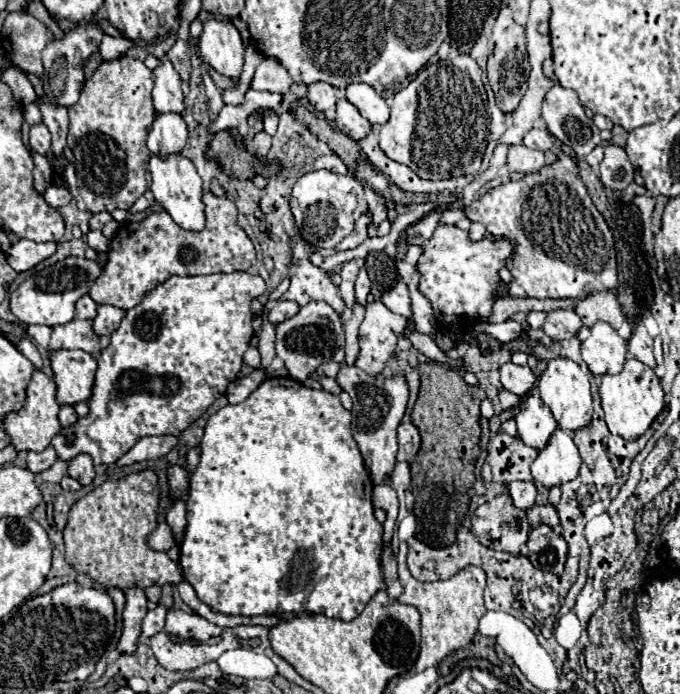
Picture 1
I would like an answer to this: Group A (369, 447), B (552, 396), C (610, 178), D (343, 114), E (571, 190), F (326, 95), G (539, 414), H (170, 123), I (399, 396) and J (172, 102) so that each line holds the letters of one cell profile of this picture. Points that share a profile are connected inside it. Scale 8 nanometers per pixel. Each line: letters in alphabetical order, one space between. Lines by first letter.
A I
B
C
D
E
F
G
H
J

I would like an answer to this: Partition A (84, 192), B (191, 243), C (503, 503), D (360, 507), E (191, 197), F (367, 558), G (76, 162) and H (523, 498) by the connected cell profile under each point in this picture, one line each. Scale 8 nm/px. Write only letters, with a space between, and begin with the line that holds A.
A G
B
C
D F
E
H

